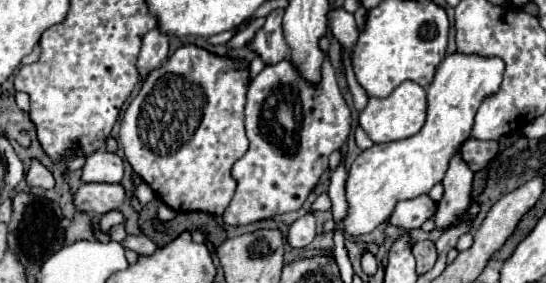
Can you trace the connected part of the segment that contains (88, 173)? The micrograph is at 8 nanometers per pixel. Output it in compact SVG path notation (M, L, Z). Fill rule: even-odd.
M95 151L87 157L81 179L83 183L119 183L123 179L123 161L117 153Z

